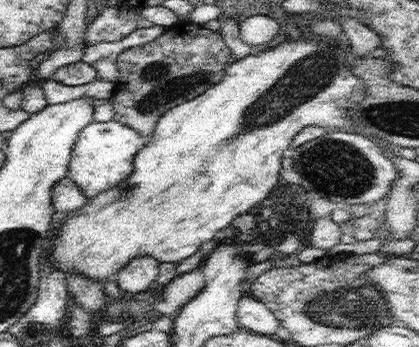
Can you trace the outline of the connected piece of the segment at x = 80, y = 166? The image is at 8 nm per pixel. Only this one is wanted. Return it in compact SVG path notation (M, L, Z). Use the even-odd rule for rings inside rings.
M114 119L107 122L93 121L79 132L66 176L78 185L87 200L93 199L98 193L110 191L131 175L135 154L145 144L145 139L124 123Z

